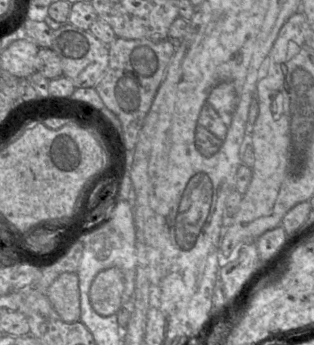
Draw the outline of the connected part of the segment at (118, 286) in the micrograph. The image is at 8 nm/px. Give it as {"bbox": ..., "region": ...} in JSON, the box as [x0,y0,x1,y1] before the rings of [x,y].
{"bbox":[89,267,125,314],"region":[[[111,267],[98,273],[91,284],[89,299],[97,314],[116,314],[125,304],[124,276],[120,269]]]}

